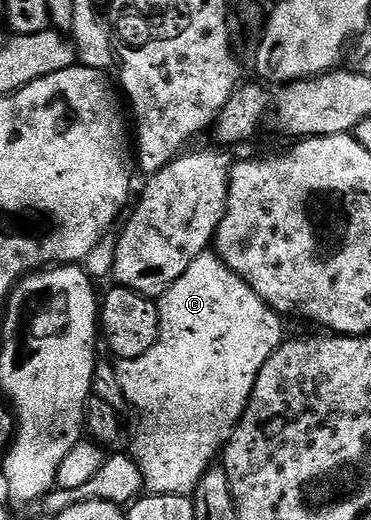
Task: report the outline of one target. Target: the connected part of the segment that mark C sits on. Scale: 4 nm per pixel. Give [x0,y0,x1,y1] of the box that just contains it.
[116,250,285,497]

